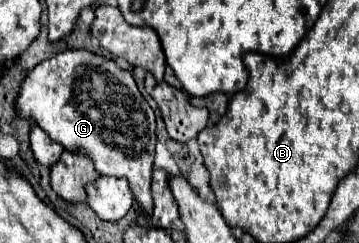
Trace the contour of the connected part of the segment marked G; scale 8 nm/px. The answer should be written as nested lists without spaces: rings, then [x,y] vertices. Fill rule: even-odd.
[[[68,49],[54,55],[48,61],[38,63],[28,73],[28,77],[22,83],[20,95],[16,99],[16,107],[20,117],[34,119],[50,135],[50,139],[58,141],[66,149],[72,149],[72,151],[80,149],[82,153],[92,157],[96,171],[100,175],[128,179],[134,199],[140,203],[140,207],[146,213],[152,211],[150,179],[152,179],[152,161],[154,161],[154,147],[156,147],[156,135],[154,135],[156,123],[154,123],[152,107],[140,95],[130,71],[124,71],[114,61],[102,59],[90,51]]]

